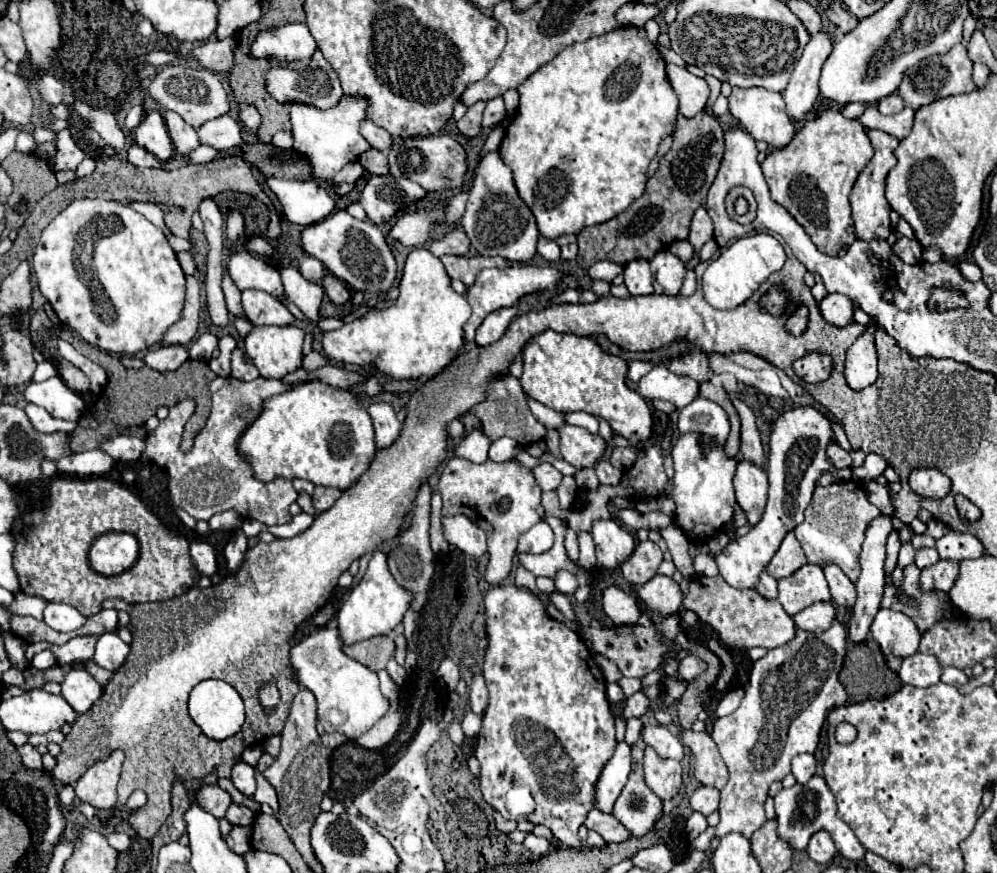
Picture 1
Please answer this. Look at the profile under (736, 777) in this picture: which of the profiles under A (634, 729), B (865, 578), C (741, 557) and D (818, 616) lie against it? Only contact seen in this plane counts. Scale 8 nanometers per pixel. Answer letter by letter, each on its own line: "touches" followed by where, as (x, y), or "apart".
A: apart
B: touches (846, 637)
C: apart
D: touches (815, 632)

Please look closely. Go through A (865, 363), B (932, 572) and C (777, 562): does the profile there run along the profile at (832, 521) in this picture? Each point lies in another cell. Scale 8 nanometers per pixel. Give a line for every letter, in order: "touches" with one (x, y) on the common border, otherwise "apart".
A: apart
B: apart
C: touches (800, 544)

